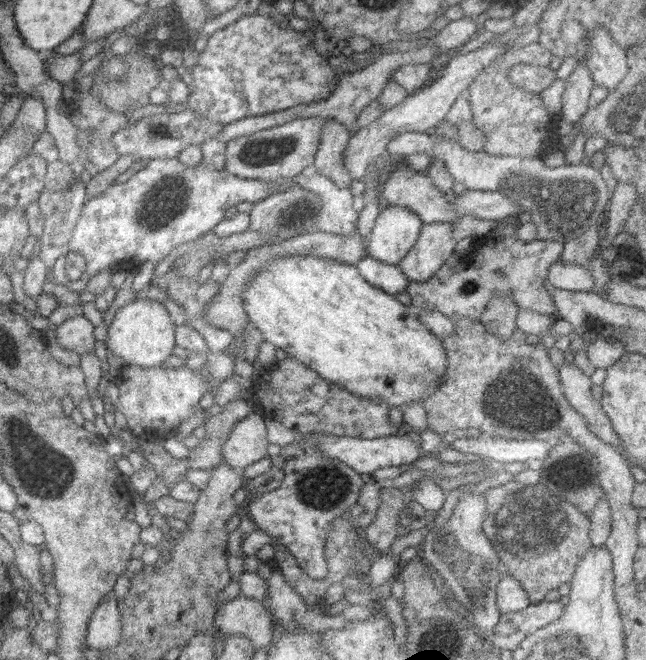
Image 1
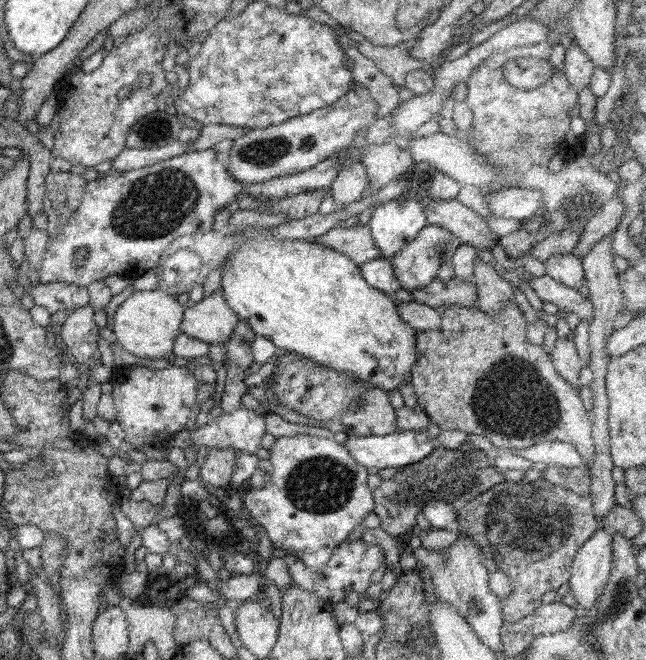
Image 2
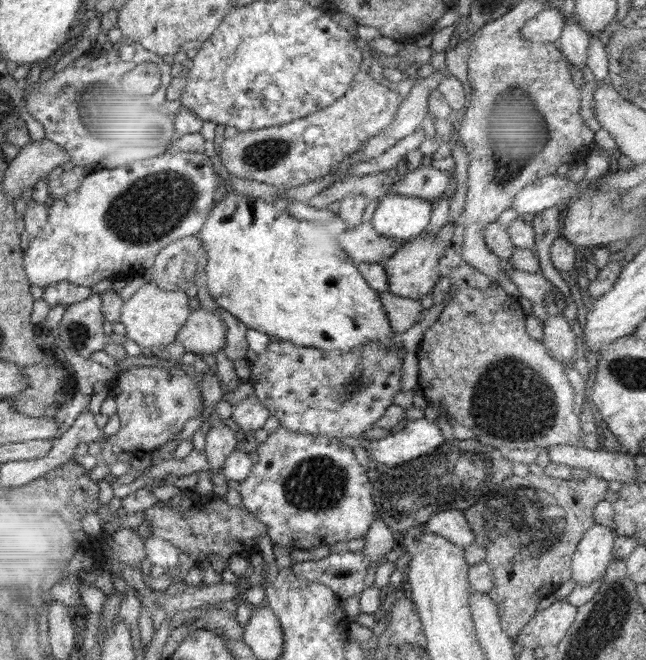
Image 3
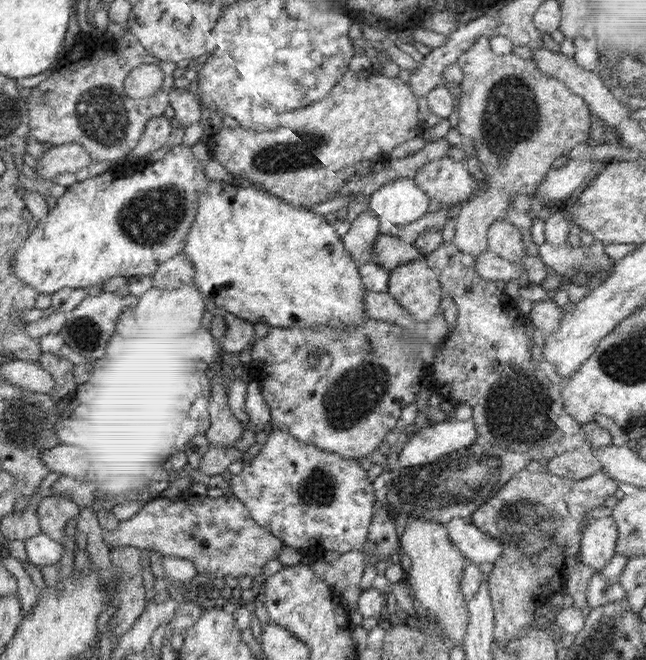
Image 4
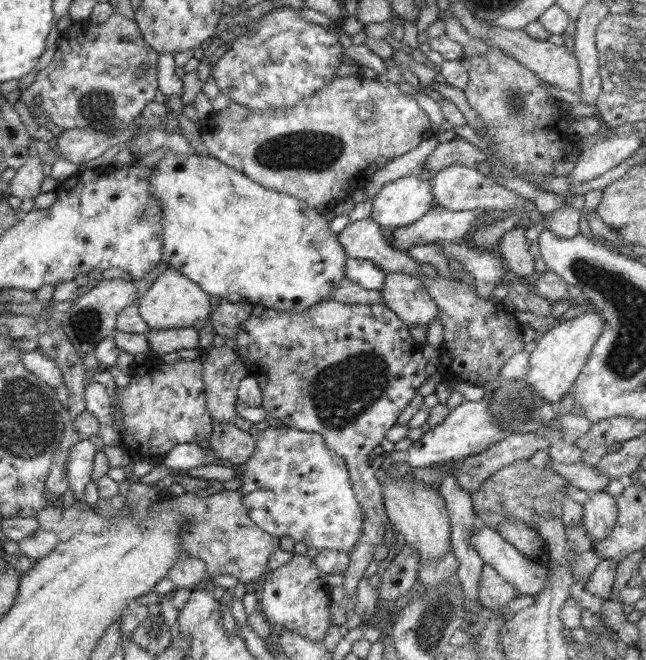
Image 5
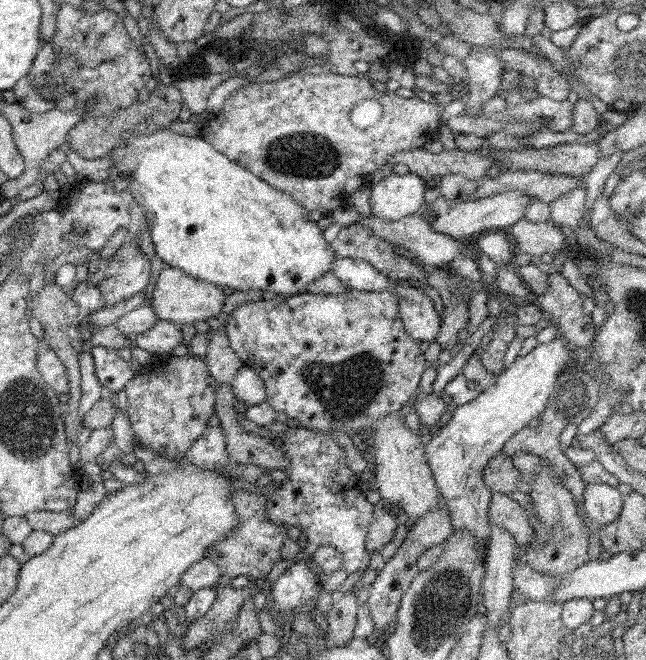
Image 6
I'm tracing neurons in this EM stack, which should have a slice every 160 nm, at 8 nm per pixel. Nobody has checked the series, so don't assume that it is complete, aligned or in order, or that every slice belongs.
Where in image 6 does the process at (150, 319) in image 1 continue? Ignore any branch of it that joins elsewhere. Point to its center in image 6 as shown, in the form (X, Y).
(179, 298)

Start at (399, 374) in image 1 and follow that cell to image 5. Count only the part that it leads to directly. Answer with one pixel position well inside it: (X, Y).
(240, 241)

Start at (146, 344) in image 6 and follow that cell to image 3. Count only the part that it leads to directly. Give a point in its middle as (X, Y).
(205, 333)

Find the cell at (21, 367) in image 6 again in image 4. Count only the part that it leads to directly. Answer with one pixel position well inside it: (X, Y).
(20, 426)

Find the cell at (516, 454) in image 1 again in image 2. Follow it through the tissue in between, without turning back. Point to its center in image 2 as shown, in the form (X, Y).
(562, 454)

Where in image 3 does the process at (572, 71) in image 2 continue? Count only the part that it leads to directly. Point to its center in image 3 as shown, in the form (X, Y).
(575, 42)

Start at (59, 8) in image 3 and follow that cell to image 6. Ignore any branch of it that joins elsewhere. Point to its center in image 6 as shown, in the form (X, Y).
(0, 37)

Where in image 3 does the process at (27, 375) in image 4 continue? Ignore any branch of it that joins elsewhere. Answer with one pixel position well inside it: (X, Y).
(5, 380)

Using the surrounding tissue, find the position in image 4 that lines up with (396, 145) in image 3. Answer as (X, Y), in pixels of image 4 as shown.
(391, 139)

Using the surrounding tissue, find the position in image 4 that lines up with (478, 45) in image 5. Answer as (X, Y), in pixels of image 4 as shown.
(473, 39)

